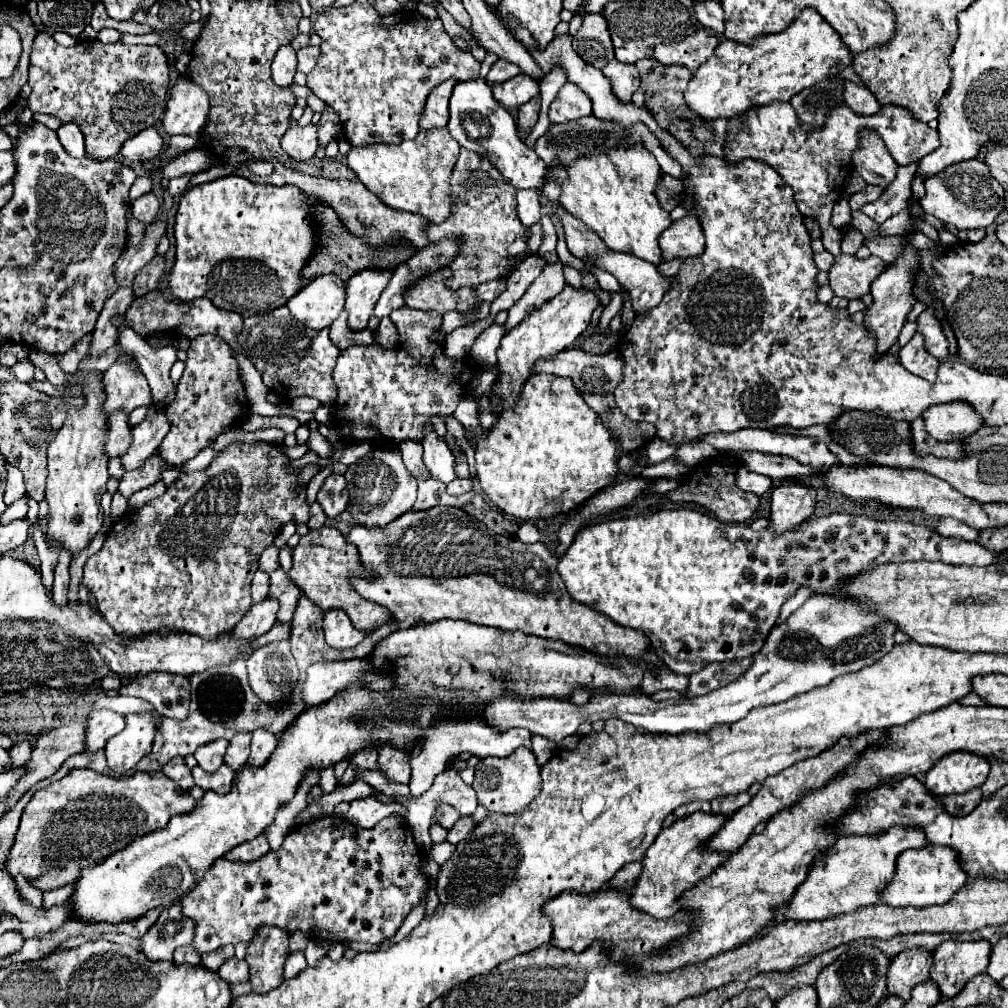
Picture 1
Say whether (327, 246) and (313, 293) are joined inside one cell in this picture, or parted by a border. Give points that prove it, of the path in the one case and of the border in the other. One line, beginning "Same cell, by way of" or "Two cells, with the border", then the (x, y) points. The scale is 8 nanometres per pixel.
Two cells, with the border (310, 280), (317, 278), (318, 276), (330, 273), (336, 274), (336, 276), (339, 276), (342, 280), (347, 281)

